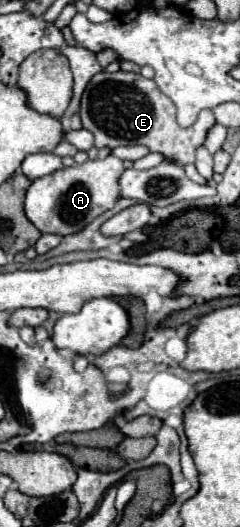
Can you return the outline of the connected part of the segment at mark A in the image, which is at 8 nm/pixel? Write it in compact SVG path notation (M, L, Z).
M114 155L54 171L52 175L32 181L26 193L24 213L30 219L30 223L42 233L54 233L60 237L78 233L98 215L114 207L116 199L120 197L118 179L122 173L124 173L122 159Z

